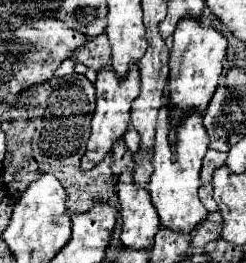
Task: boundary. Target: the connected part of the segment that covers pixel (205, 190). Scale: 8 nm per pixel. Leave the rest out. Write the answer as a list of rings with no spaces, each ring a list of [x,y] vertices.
[[[202,184],[200,186],[200,200],[202,200],[202,204],[208,208],[208,212],[214,212],[214,210],[218,210],[218,204],[214,202],[214,198],[212,198],[212,184]]]

